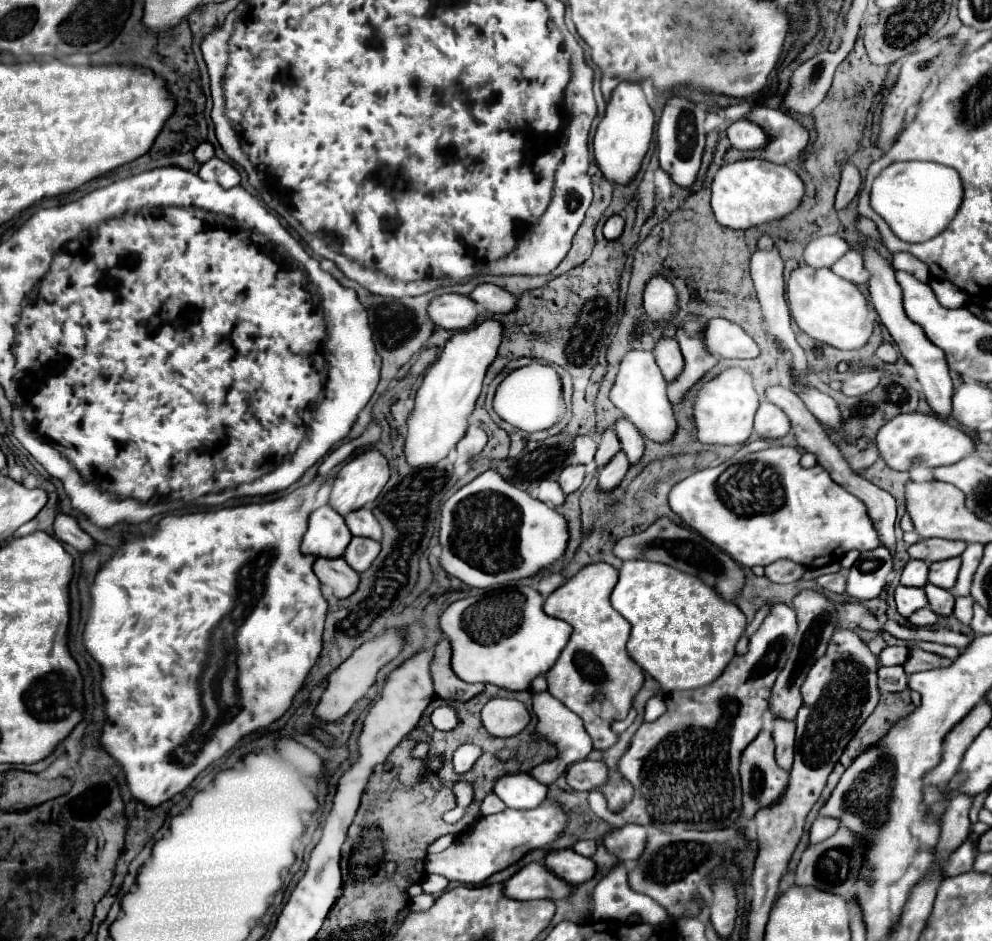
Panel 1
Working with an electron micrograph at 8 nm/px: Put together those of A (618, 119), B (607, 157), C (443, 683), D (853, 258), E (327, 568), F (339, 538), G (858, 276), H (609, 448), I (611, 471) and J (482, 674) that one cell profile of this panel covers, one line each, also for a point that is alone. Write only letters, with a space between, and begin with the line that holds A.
A B
C
D G
E
F
H
I
J

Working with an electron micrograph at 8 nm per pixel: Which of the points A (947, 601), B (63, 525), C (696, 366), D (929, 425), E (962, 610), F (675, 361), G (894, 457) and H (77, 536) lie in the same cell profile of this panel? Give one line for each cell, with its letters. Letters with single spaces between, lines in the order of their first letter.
A
B H
C
D G
E
F

